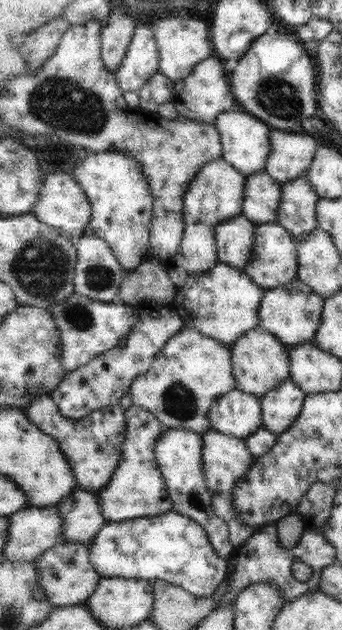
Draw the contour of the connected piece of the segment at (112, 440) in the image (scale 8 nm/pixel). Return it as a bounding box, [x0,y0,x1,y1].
[23,395,127,493]

